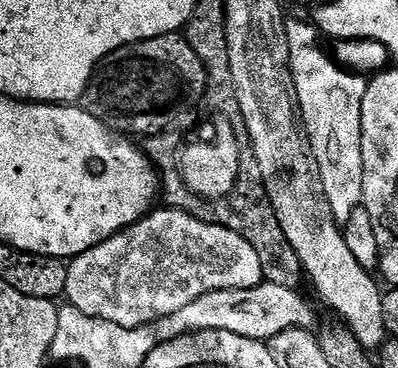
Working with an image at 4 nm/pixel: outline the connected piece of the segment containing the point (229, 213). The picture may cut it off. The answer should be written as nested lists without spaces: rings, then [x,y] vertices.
[[[237,184],[235,190],[228,196],[216,200],[200,197],[185,187],[173,188],[171,193],[173,197],[173,201],[170,201],[171,208],[181,209],[182,212],[189,213],[202,223],[226,227],[230,231],[242,235],[242,239],[246,239],[246,243],[250,243],[250,247],[254,247],[254,251],[258,251],[258,263],[262,263],[264,281],[294,290],[299,290],[300,284],[305,284],[306,274],[302,263],[298,259],[294,247],[290,247],[290,243],[278,223],[278,215],[270,203],[270,195],[266,195],[266,191],[259,184]]]

